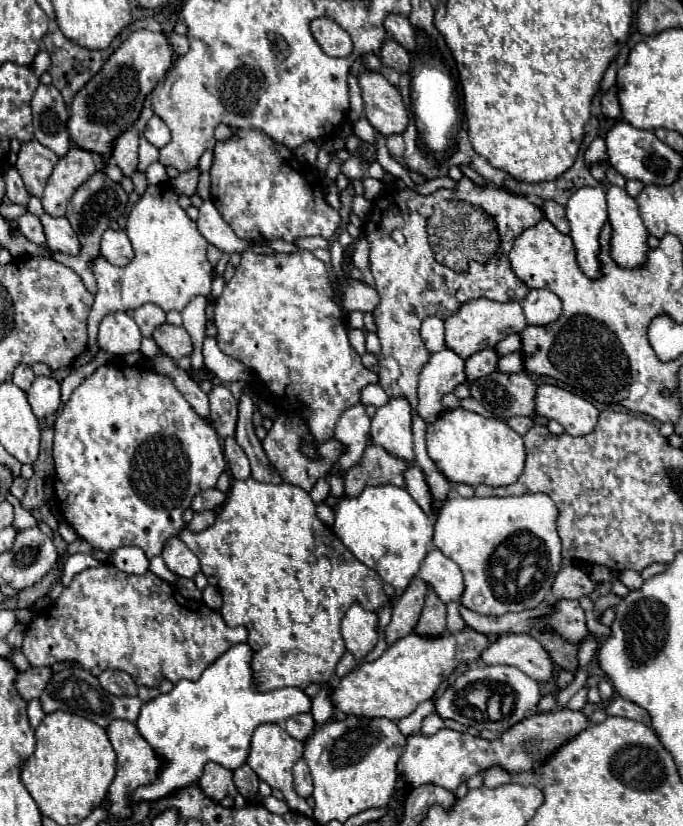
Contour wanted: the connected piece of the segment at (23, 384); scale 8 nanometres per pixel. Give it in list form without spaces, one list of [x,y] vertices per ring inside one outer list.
[[[18,365],[16,371],[14,371],[14,379],[12,379],[12,381],[14,381],[22,391],[28,391],[34,379],[36,379],[36,375],[32,373],[32,369],[30,369],[28,365]]]

